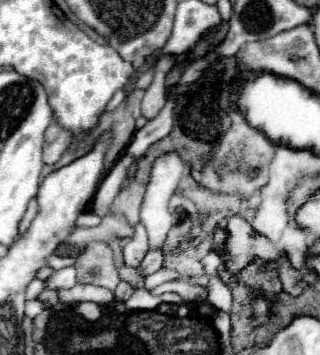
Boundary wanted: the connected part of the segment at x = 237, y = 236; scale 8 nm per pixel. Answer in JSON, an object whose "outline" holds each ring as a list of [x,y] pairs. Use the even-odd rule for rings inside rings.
{"outline":[[[240,216],[228,218],[226,232],[228,232],[228,238],[224,242],[224,252],[220,256],[232,278],[232,286],[238,282],[236,276],[254,260],[278,262],[278,274],[280,274],[282,284],[286,286],[290,282],[292,268],[288,260],[274,248],[274,244],[266,236],[262,234],[252,236],[252,226],[246,220],[242,220]]]}

